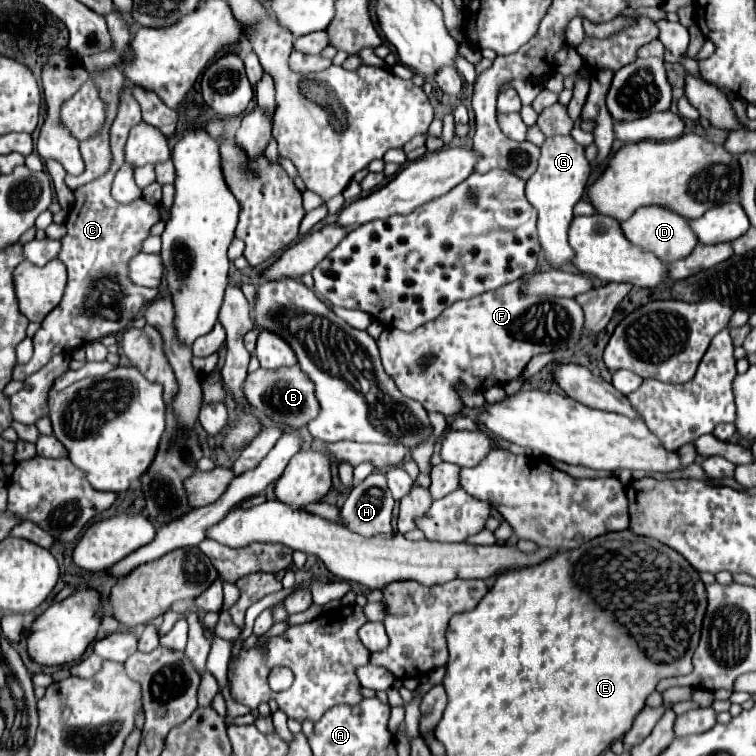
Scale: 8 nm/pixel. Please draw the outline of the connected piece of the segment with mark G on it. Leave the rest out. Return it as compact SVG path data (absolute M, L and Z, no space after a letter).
M572 136L564 138L546 138L542 144L542 156L538 170L526 182L526 198L538 210L538 240L544 250L544 258L550 268L560 270L566 264L572 264L574 250L568 244L568 228L574 220L574 206L582 198L588 178L590 178L590 164L584 156L584 146L576 144Z

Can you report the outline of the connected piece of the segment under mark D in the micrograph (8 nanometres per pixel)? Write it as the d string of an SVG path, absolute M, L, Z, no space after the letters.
M642 206L638 208L626 222L622 222L622 232L632 244L642 248L650 248L656 256L662 256L666 262L674 262L686 258L698 244L698 236L690 228L690 220L666 206Z

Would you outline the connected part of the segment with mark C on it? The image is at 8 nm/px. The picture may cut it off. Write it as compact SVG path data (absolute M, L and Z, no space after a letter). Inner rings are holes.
M124 88L120 110L116 120L110 128L110 148L112 148L112 166L106 174L100 178L80 186L74 190L76 202L72 210L68 212L66 220L66 236L60 238L62 250L58 252L58 260L64 262L68 270L68 286L64 292L62 302L44 318L40 330L34 334L34 356L28 364L16 364L12 372L12 380L24 380L26 376L34 374L38 368L42 368L52 356L70 352L74 348L80 348L82 344L100 340L108 334L116 334L124 330L138 312L156 298L156 288L142 288L130 284L126 276L128 260L138 254L140 244L144 238L148 238L150 228L158 222L158 208L138 200L138 204L122 206L112 200L110 196L110 184L114 178L114 172L122 166L122 152L124 144L128 140L128 132L132 126L140 124L142 116L138 112L138 102L130 96L130 90ZM108 280L108 282L104 282ZM92 292L96 292L96 298L90 302ZM110 312L116 312L110 316Z

